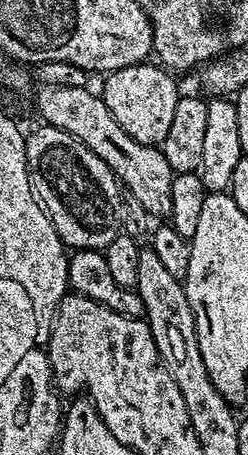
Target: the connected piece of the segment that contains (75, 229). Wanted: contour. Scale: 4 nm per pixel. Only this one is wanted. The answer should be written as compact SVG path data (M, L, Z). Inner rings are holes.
M39 126L35 133L27 136L27 169L31 179L31 189L39 197L39 203L47 211L47 217L53 222L57 234L68 249L94 248L102 250L121 234L117 201L121 196L121 185L115 178L115 172L93 150L89 150L77 138L65 130L50 126Z

